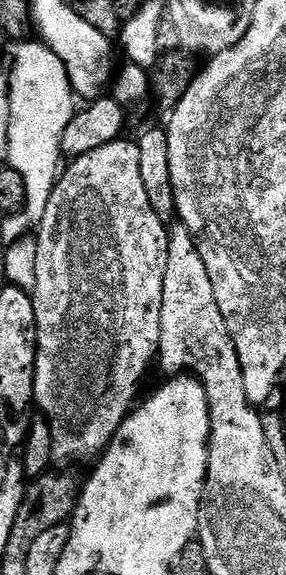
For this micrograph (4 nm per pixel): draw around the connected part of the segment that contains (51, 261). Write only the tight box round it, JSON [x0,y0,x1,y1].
[30,137,169,464]

